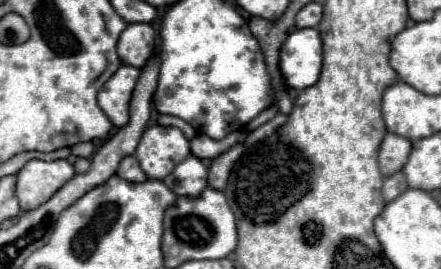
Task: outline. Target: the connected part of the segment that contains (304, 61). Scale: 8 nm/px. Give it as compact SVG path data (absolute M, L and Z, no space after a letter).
M303 28L291 32L283 42L279 68L291 88L303 90L315 84L315 80L319 78L321 60L323 50L319 30Z

